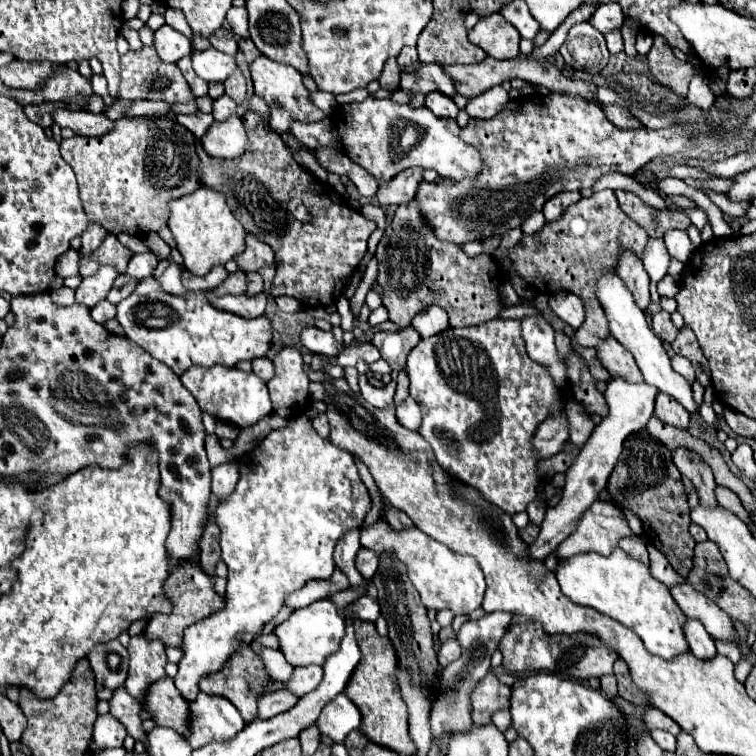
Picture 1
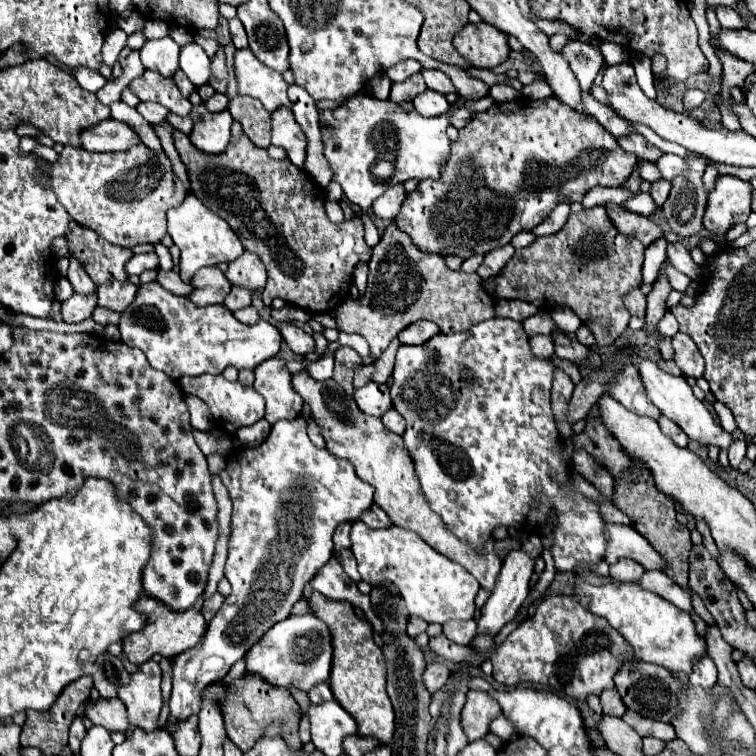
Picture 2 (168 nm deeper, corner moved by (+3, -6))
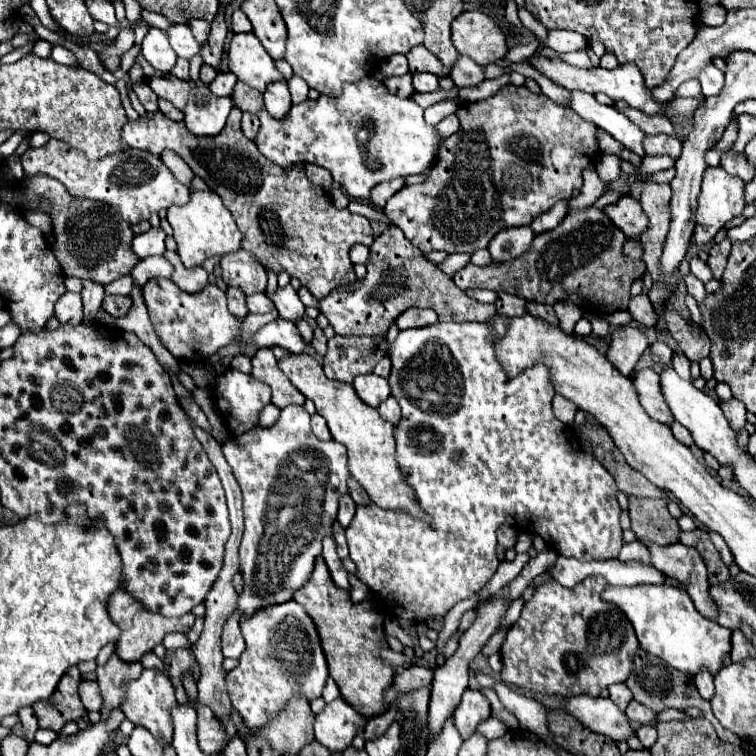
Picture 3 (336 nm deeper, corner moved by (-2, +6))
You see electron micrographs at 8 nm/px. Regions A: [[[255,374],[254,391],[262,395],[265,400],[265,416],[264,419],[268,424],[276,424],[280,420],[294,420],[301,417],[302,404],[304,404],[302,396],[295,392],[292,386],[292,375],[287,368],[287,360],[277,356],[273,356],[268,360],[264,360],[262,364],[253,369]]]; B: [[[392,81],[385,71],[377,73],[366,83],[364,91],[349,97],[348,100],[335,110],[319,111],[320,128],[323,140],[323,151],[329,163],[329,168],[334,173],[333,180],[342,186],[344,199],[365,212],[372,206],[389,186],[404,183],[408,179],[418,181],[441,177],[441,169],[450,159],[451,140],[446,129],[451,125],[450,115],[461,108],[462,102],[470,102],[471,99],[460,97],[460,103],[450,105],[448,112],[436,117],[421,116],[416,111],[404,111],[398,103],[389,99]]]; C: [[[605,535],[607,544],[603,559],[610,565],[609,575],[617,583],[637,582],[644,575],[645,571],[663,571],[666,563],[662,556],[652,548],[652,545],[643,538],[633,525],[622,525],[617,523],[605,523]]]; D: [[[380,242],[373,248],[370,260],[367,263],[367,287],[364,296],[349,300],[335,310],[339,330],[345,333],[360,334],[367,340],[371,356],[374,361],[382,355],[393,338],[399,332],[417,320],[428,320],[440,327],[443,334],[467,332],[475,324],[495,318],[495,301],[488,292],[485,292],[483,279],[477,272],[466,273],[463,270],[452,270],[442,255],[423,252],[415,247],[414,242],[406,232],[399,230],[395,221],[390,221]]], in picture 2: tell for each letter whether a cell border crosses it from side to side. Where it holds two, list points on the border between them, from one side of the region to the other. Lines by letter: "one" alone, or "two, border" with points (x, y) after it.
A: one
B: two, border (363, 91), (379, 99), (389, 99)
C: two, border (610, 565), (619, 558), (629, 557), (637, 561), (645, 570)
D: one

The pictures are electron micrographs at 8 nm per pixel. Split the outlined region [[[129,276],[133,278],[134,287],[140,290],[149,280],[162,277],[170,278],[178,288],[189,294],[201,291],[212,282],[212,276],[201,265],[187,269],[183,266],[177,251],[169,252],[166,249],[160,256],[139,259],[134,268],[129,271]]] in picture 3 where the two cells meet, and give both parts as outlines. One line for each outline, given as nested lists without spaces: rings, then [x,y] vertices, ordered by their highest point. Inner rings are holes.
[[[165,249],[162,256],[166,257],[166,260],[170,261],[170,264],[174,266],[174,271],[171,273],[170,279],[178,288],[184,290],[184,292],[188,292],[189,294],[199,292],[208,283],[212,282],[212,276],[201,265],[193,269],[185,268],[180,260],[180,256],[177,255],[177,251],[169,252],[169,250]]]
[[[149,256],[139,259],[139,262],[129,271],[129,276],[133,278],[134,287],[142,290],[149,280],[160,277],[170,278],[173,271],[174,266],[166,260],[166,257]]]

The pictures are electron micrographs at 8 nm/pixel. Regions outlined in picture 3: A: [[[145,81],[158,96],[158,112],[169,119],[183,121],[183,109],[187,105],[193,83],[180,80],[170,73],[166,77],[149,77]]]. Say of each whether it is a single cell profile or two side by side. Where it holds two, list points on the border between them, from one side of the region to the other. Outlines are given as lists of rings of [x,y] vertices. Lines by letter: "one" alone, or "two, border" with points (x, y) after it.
A: two, border (158, 98), (166, 99), (177, 110), (182, 111)

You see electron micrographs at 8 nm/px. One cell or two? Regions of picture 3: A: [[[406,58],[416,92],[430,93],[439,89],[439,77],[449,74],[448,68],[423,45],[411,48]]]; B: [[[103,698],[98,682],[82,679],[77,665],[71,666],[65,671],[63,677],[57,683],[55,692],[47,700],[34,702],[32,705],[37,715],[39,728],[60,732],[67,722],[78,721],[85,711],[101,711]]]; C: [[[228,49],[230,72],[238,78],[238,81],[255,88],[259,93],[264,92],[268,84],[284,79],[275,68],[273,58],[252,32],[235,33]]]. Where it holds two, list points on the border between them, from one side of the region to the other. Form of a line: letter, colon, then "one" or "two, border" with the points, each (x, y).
A: two, border (412, 75), (416, 72), (429, 71), (438, 77)
B: two, border (81, 678), (77, 686), (77, 692), (82, 705), (86, 709)
C: one

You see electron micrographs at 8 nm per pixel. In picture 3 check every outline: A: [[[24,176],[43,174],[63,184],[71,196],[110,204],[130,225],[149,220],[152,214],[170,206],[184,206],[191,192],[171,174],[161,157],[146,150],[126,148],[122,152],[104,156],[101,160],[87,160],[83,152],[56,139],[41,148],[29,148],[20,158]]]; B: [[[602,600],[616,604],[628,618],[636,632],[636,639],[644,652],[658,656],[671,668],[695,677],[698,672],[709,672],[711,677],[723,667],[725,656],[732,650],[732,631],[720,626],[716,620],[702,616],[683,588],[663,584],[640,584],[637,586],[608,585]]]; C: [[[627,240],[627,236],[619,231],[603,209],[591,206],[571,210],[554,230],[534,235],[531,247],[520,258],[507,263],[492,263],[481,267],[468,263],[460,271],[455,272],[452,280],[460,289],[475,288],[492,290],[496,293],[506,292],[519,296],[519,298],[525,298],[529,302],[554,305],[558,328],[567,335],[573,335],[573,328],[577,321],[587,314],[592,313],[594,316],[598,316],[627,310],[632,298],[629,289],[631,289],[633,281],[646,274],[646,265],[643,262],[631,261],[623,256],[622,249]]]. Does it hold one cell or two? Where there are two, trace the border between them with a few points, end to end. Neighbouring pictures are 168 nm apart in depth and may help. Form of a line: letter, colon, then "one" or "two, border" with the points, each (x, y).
A: one
B: one
C: two, border (554, 305), (558, 301), (570, 301), (586, 314)

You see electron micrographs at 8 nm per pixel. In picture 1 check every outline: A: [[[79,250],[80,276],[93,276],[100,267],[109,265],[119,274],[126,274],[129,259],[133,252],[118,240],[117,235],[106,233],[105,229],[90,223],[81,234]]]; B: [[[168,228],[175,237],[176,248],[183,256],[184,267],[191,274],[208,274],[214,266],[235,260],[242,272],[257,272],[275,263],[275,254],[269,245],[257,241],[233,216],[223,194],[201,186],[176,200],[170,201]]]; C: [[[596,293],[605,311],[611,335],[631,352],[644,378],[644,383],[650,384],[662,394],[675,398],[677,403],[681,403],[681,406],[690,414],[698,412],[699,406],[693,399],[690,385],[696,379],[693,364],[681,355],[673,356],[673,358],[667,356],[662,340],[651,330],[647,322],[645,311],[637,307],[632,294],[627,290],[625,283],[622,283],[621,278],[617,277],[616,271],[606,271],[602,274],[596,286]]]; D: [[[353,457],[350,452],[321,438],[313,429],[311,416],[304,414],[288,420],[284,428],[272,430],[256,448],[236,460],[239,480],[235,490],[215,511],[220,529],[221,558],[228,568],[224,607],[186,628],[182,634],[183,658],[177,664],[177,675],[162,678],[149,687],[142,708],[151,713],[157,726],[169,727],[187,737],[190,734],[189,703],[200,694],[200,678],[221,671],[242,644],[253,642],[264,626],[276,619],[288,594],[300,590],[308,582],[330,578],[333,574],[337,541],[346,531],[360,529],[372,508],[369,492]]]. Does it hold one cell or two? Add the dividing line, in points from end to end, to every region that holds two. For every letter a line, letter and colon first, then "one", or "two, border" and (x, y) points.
A: two, border (106, 233), (96, 248), (88, 256), (81, 258)
B: two, border (247, 233), (244, 249), (231, 258)
C: two, border (670, 358), (671, 366), (690, 383)
D: two, border (174, 678), (173, 682), (176, 690), (188, 703)

